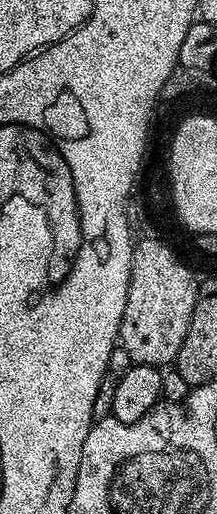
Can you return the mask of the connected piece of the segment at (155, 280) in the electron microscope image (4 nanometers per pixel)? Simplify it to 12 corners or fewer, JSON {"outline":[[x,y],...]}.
{"outline":[[165,242],[133,248],[119,345],[176,363],[199,281]]}

